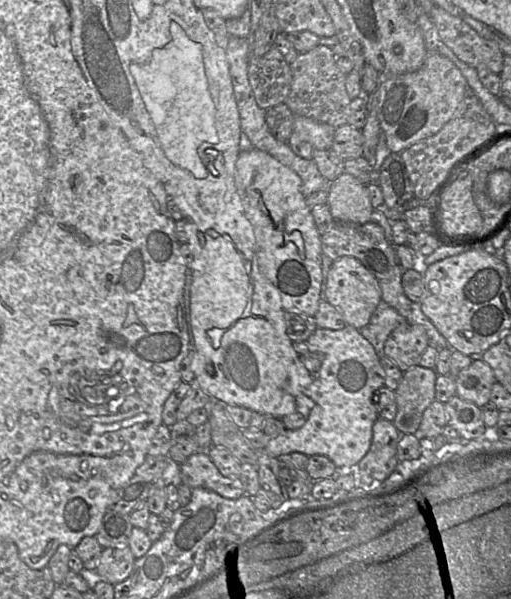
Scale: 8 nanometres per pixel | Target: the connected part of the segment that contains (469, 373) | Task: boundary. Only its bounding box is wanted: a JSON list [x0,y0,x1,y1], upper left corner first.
[455,356,495,408]

